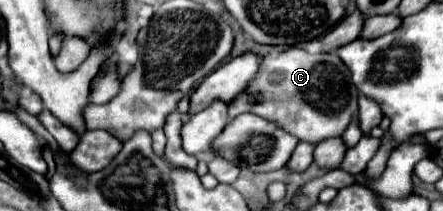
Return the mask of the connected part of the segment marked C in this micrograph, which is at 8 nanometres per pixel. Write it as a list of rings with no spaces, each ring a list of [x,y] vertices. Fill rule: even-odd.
[[[287,48],[279,54],[267,54],[261,58],[259,72],[249,86],[229,102],[229,116],[243,112],[257,114],[265,120],[277,122],[279,128],[293,134],[299,142],[319,144],[327,138],[339,138],[351,124],[357,110],[357,90],[349,82],[347,90],[347,66],[341,58],[331,54],[309,54],[301,48]]]

